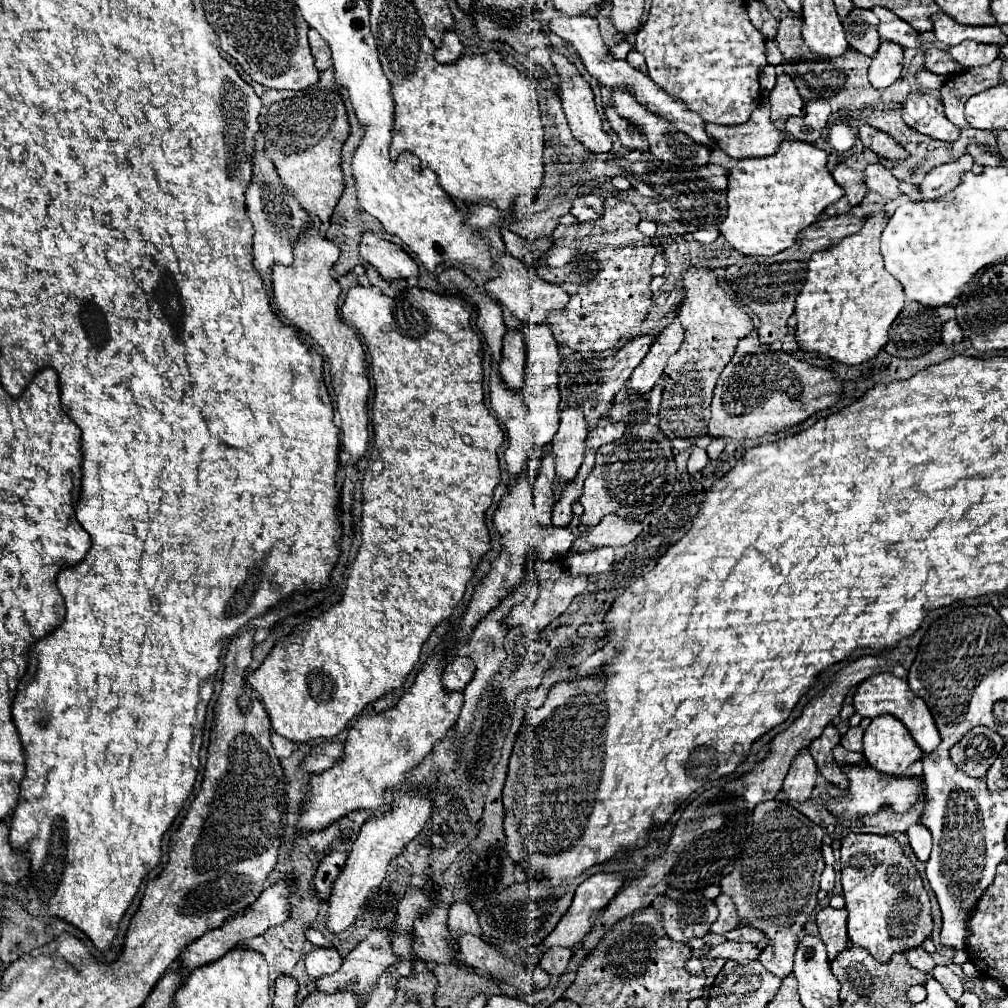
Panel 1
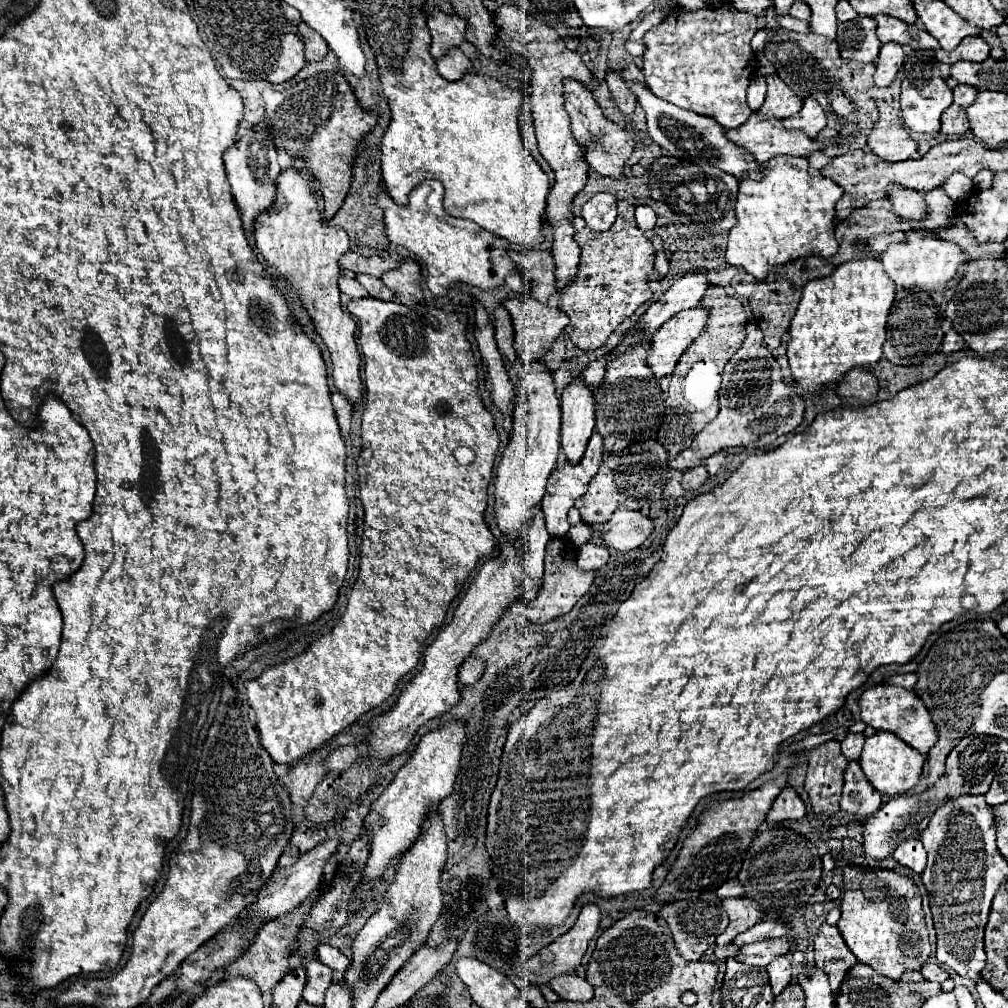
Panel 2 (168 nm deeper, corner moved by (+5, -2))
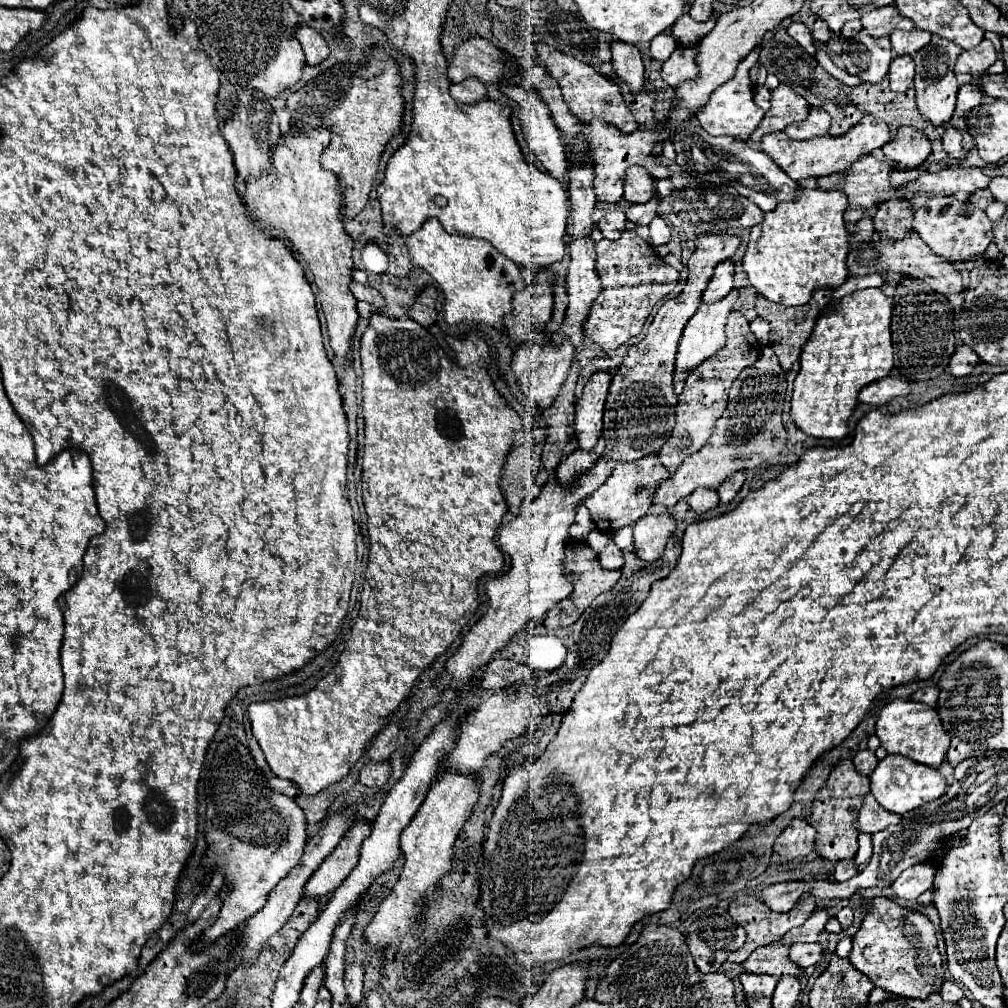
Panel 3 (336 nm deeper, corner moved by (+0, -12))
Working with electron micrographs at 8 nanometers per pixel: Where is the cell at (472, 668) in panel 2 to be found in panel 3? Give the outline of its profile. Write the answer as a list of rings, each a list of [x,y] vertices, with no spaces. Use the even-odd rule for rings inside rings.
[[[491,660],[485,666],[483,678],[481,678],[481,688],[485,690],[497,690],[497,688],[507,688],[519,680],[527,680],[529,674],[533,674],[529,664],[513,662],[513,660]]]

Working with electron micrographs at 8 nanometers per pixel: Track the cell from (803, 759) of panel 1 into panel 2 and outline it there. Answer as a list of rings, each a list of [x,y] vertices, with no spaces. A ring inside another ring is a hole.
[[[786,786],[780,794],[778,794],[778,798],[774,800],[774,804],[772,804],[772,808],[770,808],[770,812],[768,812],[768,820],[774,820],[774,822],[778,822],[778,820],[788,820],[788,818],[792,818],[792,820],[800,820],[802,816],[804,816],[804,802],[802,802],[802,798],[796,794],[796,790],[792,788],[792,786]]]

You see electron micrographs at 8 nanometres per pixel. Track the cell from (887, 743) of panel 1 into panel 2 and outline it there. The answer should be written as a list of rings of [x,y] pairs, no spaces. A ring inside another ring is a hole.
[[[880,730],[866,738],[864,750],[862,750],[862,756],[858,762],[860,762],[862,772],[866,774],[866,778],[872,782],[872,786],[876,790],[880,790],[884,796],[894,796],[894,794],[910,790],[918,784],[924,760],[926,758],[920,752],[916,752],[914,748],[904,744],[896,734]]]

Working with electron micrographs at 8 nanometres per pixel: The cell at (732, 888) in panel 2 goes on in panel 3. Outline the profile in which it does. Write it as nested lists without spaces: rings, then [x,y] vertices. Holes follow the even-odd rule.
[[[781,882],[765,888],[759,894],[759,898],[767,902],[775,912],[789,912],[795,906],[795,902],[801,896],[805,896],[807,890],[809,890],[809,884],[805,882]]]

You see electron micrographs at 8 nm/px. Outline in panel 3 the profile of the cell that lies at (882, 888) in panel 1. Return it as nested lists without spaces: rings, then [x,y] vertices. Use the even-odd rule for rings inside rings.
[[[875,898],[871,902],[871,912],[865,916],[853,938],[849,962],[871,978],[877,988],[901,998],[925,1000],[929,994],[939,992],[943,984],[943,966],[937,950],[935,926],[923,914],[901,908],[889,898]]]

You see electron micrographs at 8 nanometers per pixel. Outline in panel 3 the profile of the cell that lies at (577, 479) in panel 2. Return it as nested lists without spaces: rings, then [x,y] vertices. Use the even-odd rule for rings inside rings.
[[[599,438],[599,442],[595,444],[593,450],[573,450],[569,456],[565,456],[557,468],[557,478],[561,482],[573,482],[575,474],[581,474],[581,470],[589,470],[589,466],[593,466],[593,462],[597,462],[597,458],[601,458],[601,454],[605,452],[605,440]]]

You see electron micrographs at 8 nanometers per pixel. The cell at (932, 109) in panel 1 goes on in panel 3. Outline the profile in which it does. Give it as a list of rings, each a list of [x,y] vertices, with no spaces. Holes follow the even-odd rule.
[[[933,36],[929,46],[921,48],[915,54],[915,66],[917,66],[915,68],[917,106],[931,120],[931,124],[935,124],[935,126],[947,124],[951,120],[951,116],[953,116],[955,100],[957,100],[957,90],[959,90],[953,66],[955,66],[955,60],[957,60],[959,54],[961,54],[961,48],[957,44],[941,38],[941,36]]]

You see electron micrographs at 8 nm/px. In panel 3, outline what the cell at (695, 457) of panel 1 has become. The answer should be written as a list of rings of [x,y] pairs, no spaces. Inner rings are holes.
[[[701,488],[701,490],[695,490],[693,496],[687,498],[687,504],[691,506],[693,512],[697,514],[703,514],[711,508],[715,508],[719,504],[719,496],[715,490],[709,490],[709,488]]]

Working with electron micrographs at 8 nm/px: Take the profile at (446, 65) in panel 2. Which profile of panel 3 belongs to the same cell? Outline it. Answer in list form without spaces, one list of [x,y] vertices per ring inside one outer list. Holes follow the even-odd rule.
[[[469,78],[461,84],[451,84],[449,90],[451,90],[451,96],[461,104],[477,104],[477,102],[487,98],[485,84],[477,82],[477,78]]]

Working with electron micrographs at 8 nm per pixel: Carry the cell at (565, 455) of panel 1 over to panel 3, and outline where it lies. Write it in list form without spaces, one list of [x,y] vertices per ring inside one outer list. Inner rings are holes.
[[[611,370],[595,372],[583,388],[583,396],[577,402],[575,410],[575,436],[577,446],[591,450],[603,430],[603,408],[605,398],[611,386]]]

